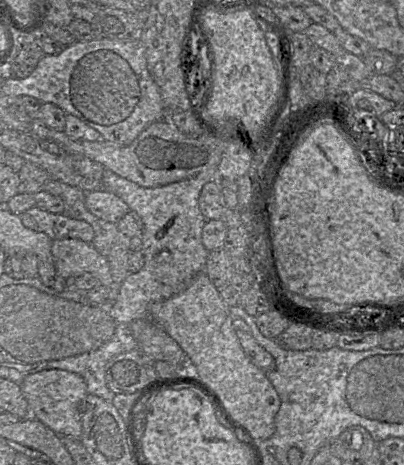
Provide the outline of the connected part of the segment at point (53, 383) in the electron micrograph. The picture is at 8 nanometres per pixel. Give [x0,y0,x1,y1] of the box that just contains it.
[19,369,88,437]

